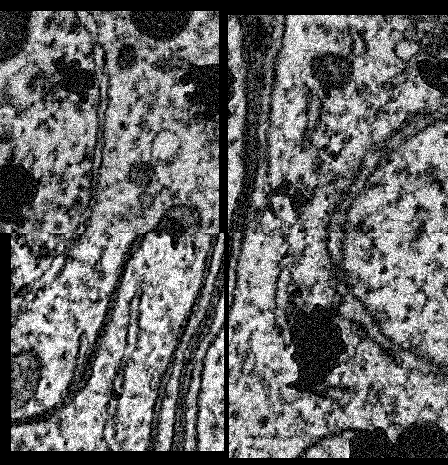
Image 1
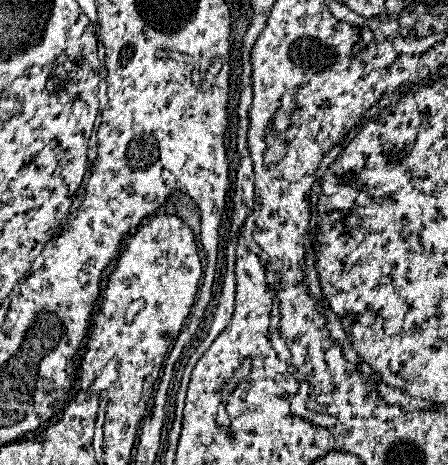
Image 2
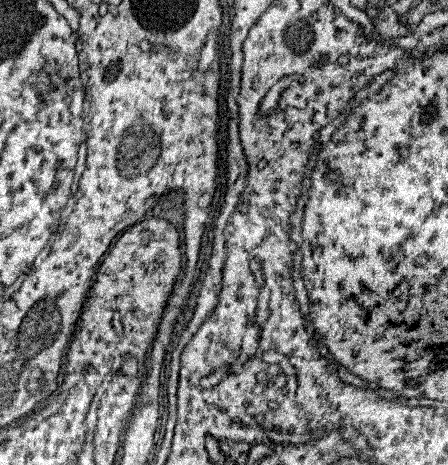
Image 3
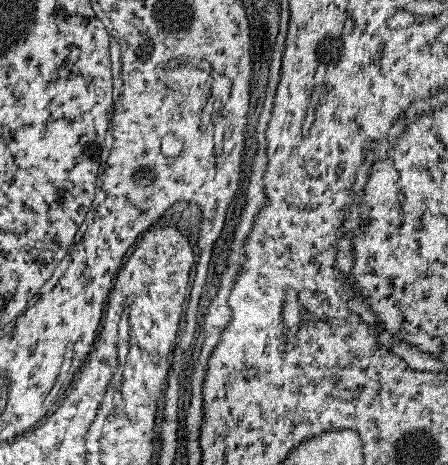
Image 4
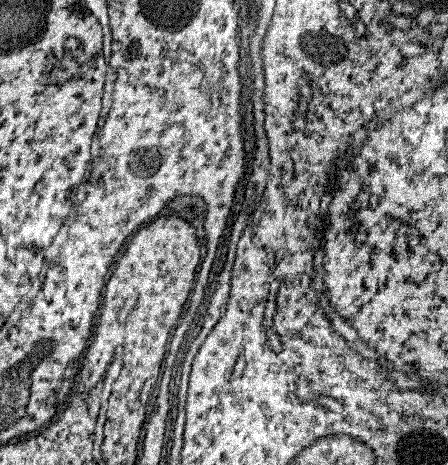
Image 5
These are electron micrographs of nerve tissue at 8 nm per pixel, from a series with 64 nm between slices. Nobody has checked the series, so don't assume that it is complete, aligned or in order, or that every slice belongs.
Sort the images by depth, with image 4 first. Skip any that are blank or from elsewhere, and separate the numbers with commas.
4, 1, 5, 2, 3

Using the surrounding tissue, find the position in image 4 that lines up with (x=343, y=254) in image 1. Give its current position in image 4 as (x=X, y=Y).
(x=342, y=269)

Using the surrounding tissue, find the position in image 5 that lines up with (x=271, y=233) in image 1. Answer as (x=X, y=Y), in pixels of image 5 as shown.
(x=271, y=234)

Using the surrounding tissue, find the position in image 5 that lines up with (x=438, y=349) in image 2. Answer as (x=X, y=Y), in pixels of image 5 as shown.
(x=442, y=348)

